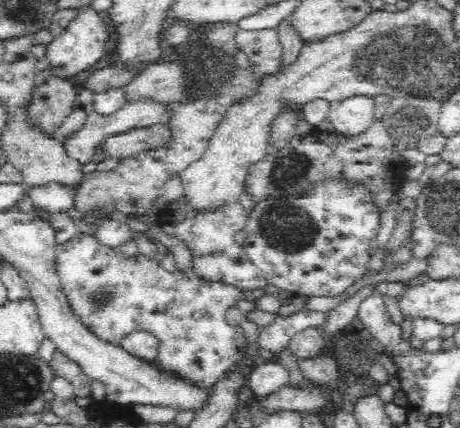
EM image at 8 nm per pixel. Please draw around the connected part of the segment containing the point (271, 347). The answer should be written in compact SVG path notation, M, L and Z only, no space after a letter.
M301 310L289 317L277 315L271 325L257 329L258 347L266 352L279 353L287 349L291 338L305 328L314 327L325 322L324 313Z

